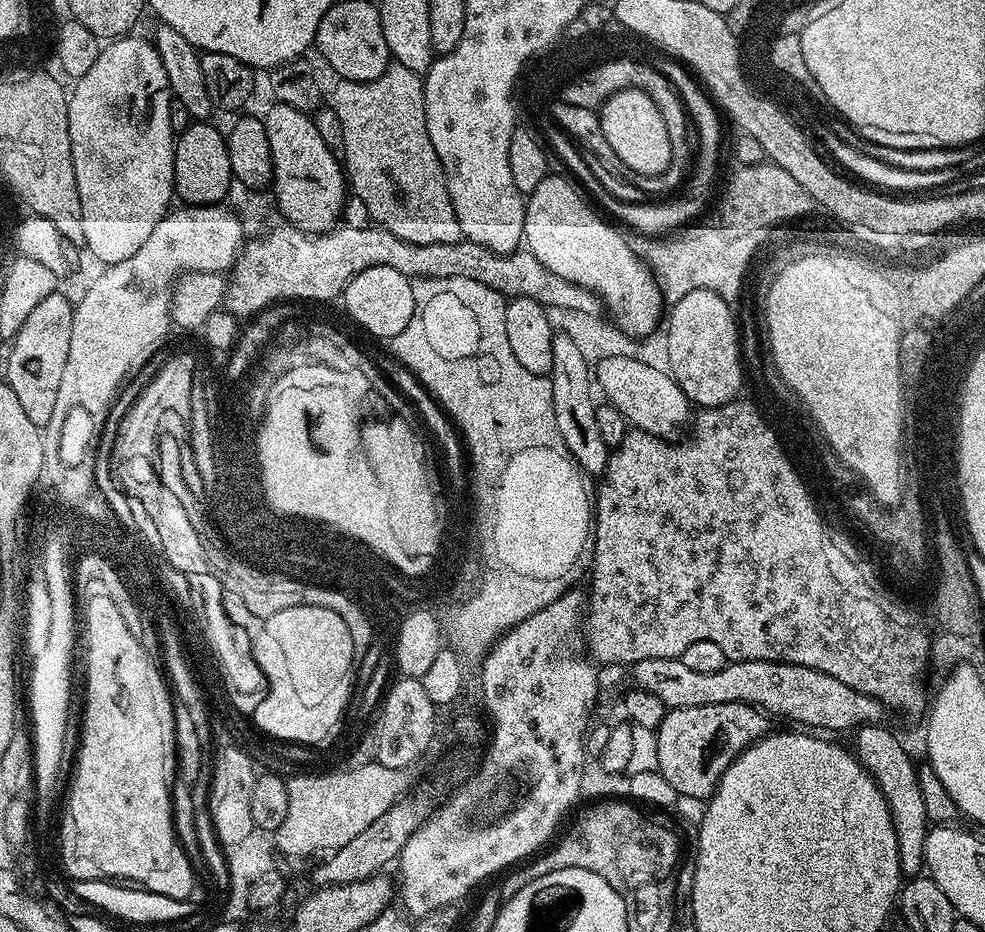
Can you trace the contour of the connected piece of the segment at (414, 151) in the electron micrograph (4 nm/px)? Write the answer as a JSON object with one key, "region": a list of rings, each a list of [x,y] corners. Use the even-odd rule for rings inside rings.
{"region":[[[389,63],[388,68],[381,76],[374,78],[370,82],[354,82],[353,80],[335,81],[332,88],[332,112],[336,115],[336,120],[340,123],[340,136],[344,139],[344,156],[342,152],[342,167],[346,173],[347,183],[351,191],[366,204],[371,219],[381,228],[394,233],[398,238],[402,238],[411,244],[453,244],[461,239],[460,227],[454,214],[454,206],[450,202],[450,194],[446,186],[444,177],[444,167],[440,165],[438,154],[434,154],[434,146],[430,142],[430,134],[426,130],[426,110],[424,109],[424,81],[422,76],[398,63]]]}

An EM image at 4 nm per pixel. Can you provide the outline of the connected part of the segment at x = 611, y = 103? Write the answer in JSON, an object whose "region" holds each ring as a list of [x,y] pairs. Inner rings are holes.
{"region":[[[636,88],[616,92],[598,109],[598,115],[602,134],[606,134],[606,142],[610,142],[610,150],[622,158],[627,168],[642,176],[658,176],[666,170],[671,162],[670,140],[662,115],[658,114],[657,107],[646,93]]]}

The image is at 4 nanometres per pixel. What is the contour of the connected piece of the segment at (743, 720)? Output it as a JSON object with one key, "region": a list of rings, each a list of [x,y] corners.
{"region":[[[726,702],[718,706],[690,706],[689,708],[667,709],[660,723],[655,729],[658,750],[658,771],[661,776],[674,786],[677,797],[689,796],[692,800],[707,801],[708,797],[716,791],[722,774],[736,761],[744,749],[762,737],[769,735],[769,717],[759,708],[753,708],[751,704],[739,704],[738,702]]]}

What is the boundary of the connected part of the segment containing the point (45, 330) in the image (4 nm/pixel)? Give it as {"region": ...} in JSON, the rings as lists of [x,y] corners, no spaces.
{"region":[[[63,291],[52,292],[35,306],[22,328],[18,330],[15,339],[11,341],[12,349],[8,352],[8,376],[6,382],[14,390],[19,405],[26,410],[31,422],[43,426],[50,422],[50,414],[54,414],[54,402],[58,399],[58,390],[62,387],[62,373],[66,370],[66,358],[70,354],[70,330],[72,329],[73,301],[68,301]]]}

